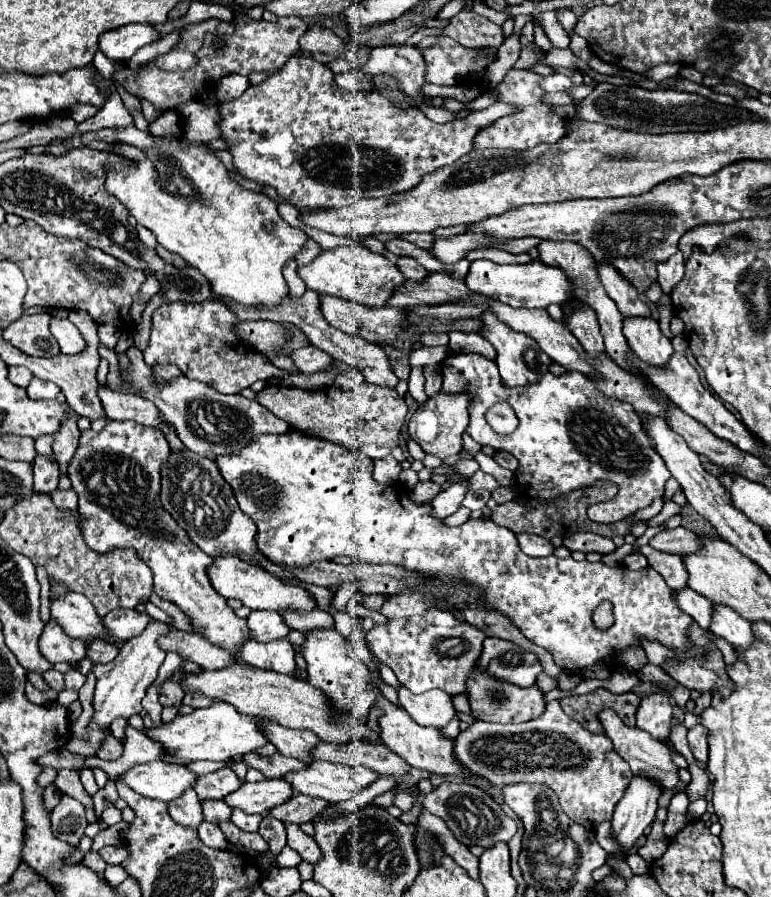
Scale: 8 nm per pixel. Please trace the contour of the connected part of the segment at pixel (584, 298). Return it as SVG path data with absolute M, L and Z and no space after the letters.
M543 240L539 246L539 260L549 264L549 266L559 266L567 272L573 288L575 288L575 298L579 298L581 302L589 304L595 312L597 312L597 318L599 318L599 324L601 324L601 334L605 338L605 352L625 370L631 370L635 374L639 374L639 370L635 370L629 362L627 362L627 352L629 352L629 346L627 346L627 340L621 332L621 326L623 326L623 314L619 312L617 304L607 296L607 292L603 290L601 282L599 282L599 276L595 272L595 262L593 262L593 256L579 244L575 242L565 242L565 240Z

